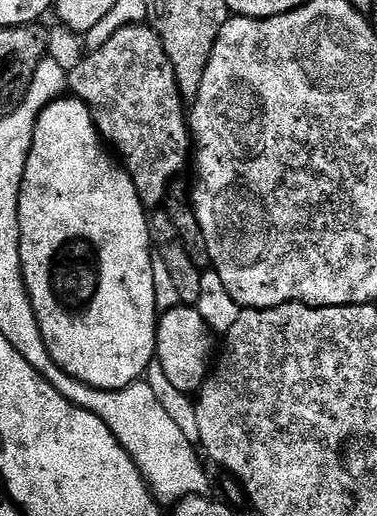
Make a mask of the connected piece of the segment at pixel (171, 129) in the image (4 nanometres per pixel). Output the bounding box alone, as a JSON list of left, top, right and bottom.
[67,25,193,208]

